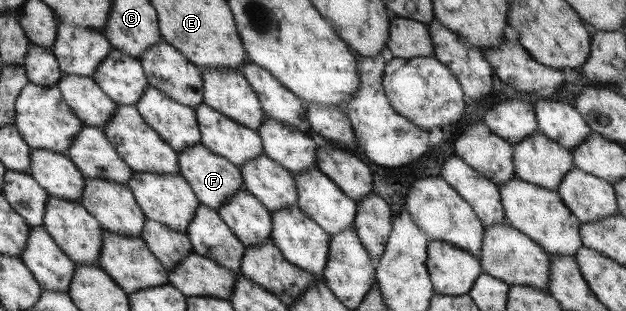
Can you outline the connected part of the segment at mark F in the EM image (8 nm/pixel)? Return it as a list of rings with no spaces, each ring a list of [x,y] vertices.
[[[200,143],[177,153],[179,176],[188,183],[197,201],[206,208],[217,211],[229,198],[232,198],[242,186],[239,168],[225,158],[210,152]]]

